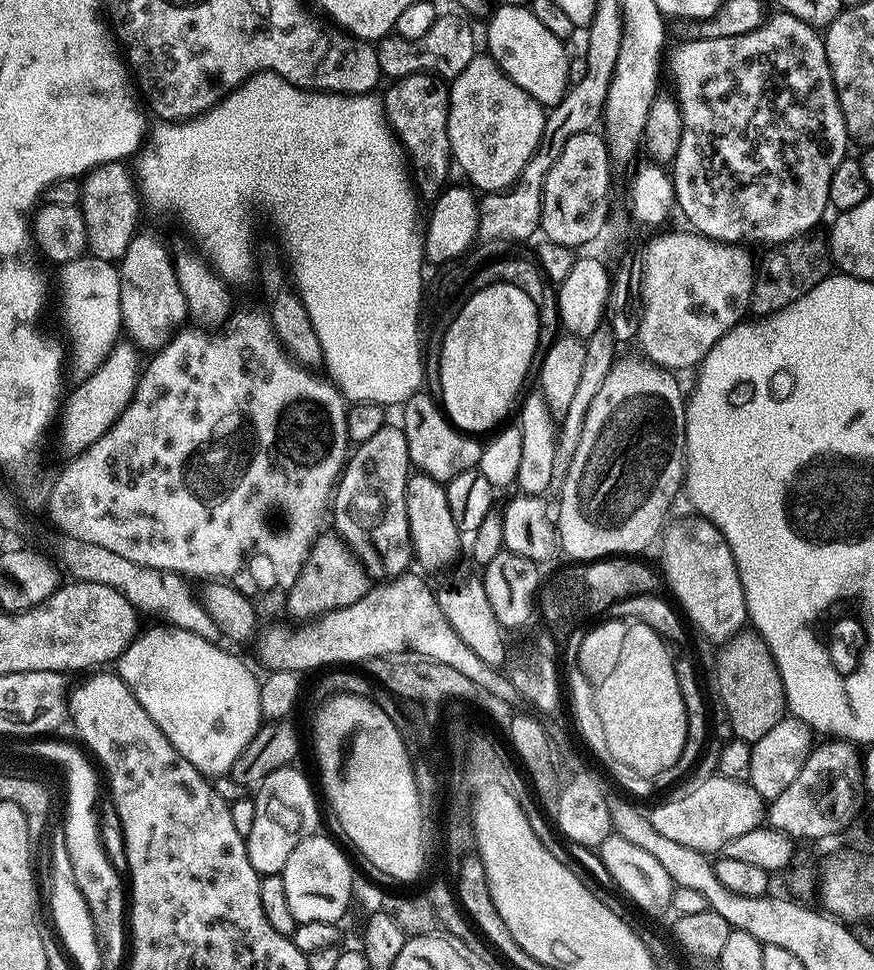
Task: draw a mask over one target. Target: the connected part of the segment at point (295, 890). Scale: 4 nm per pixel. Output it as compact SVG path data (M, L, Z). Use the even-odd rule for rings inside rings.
M317 834L308 836L302 842L298 842L294 854L286 861L282 873L286 882L286 902L290 902L290 914L294 914L297 924L302 922L330 922L336 924L348 912L348 904L351 903L351 880L354 875L354 868L348 865L344 852L328 836Z

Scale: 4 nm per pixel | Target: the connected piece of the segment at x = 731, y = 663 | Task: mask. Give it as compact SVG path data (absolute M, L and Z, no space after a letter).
M752 630L741 631L735 639L728 641L719 649L720 657L716 660L716 688L720 691L720 700L724 703L724 712L728 715L728 724L732 727L731 735L738 740L745 740L754 745L758 738L765 736L780 720L785 719L784 687L778 674L778 666L770 654L763 638Z

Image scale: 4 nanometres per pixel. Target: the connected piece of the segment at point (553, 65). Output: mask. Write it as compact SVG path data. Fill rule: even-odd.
M504 4L488 20L487 55L501 68L530 98L539 104L555 106L568 92L568 61L565 41L559 40L538 18L534 18L531 7L520 4Z

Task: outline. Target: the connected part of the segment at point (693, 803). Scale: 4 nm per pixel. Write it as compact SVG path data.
M719 774L708 778L690 793L676 794L673 800L654 805L652 812L647 813L650 825L663 837L690 846L690 850L701 854L719 853L734 838L759 827L765 816L765 801L760 799L751 784Z

